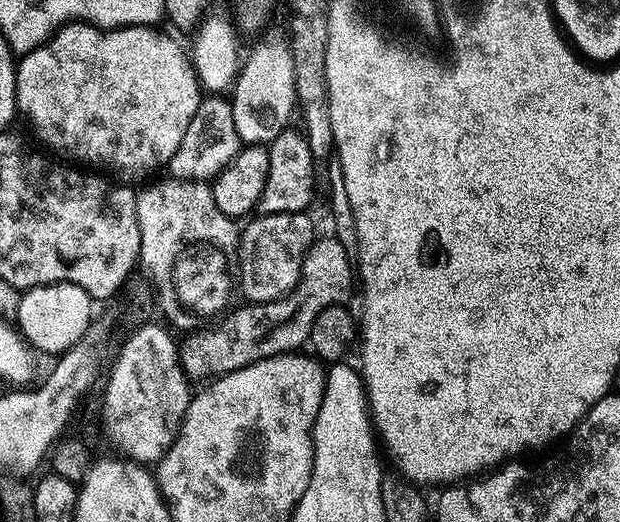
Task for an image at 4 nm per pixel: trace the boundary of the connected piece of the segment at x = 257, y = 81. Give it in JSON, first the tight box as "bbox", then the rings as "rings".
{"bbox":[228,40,297,146],"rings":[[[285,40],[278,41],[275,45],[262,45],[254,50],[246,59],[241,62],[238,75],[234,79],[232,92],[228,100],[232,107],[232,119],[236,122],[239,142],[247,145],[269,146],[271,141],[276,139],[291,124],[290,116],[295,116],[297,89],[296,79],[293,75],[293,61],[290,54],[290,46]]]}

